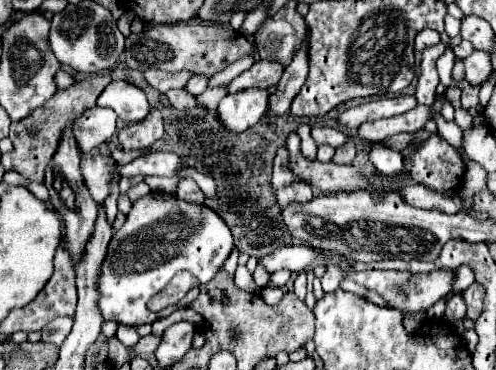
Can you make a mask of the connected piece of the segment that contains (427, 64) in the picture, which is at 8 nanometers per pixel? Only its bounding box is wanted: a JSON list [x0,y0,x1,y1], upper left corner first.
[415,42,445,106]

